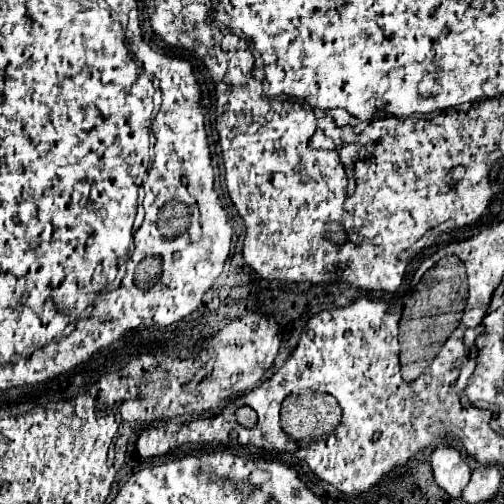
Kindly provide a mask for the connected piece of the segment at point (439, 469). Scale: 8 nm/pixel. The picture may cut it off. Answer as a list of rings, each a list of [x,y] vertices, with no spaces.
[[[439,445],[431,455],[431,465],[437,485],[453,499],[457,499],[461,491],[467,487],[471,475],[471,469],[467,461],[461,457],[461,453],[453,447]]]

